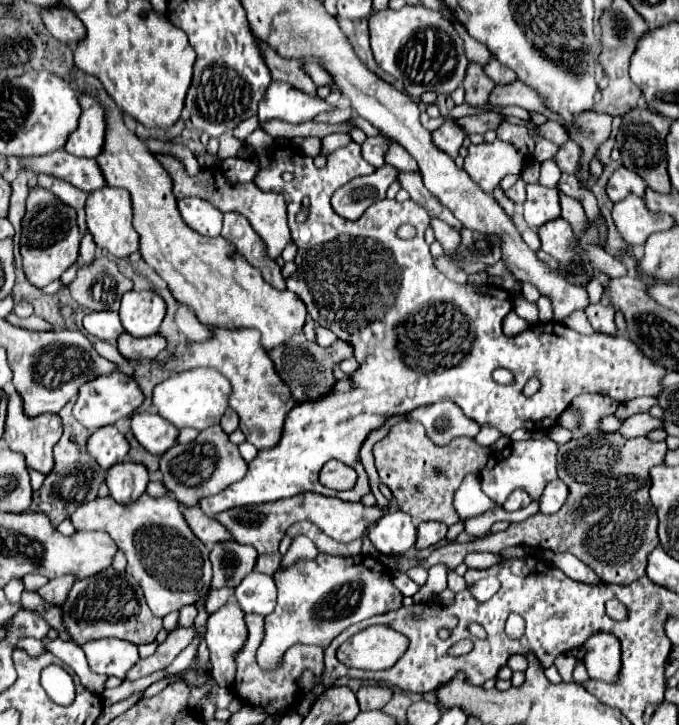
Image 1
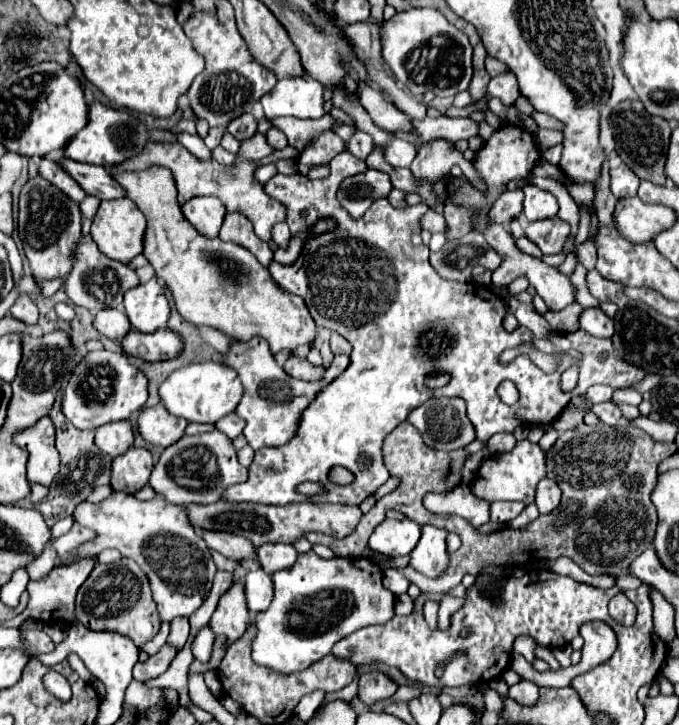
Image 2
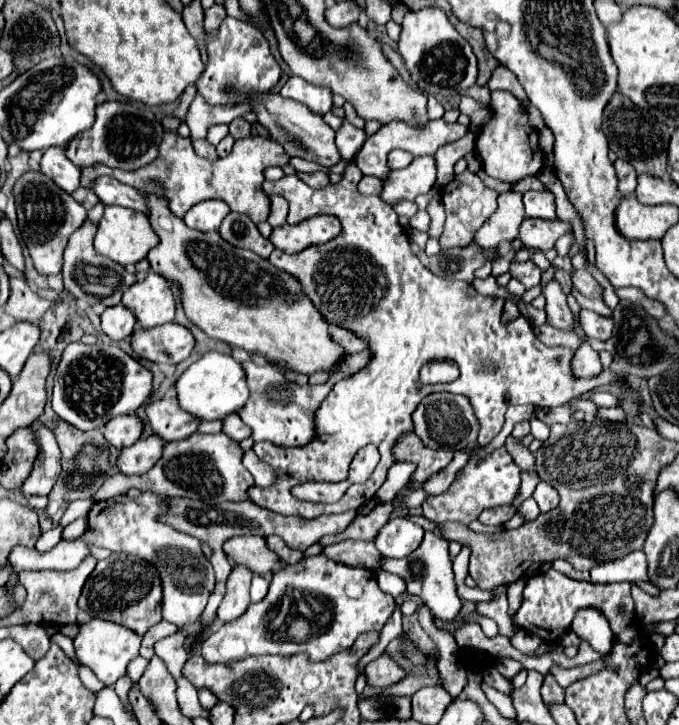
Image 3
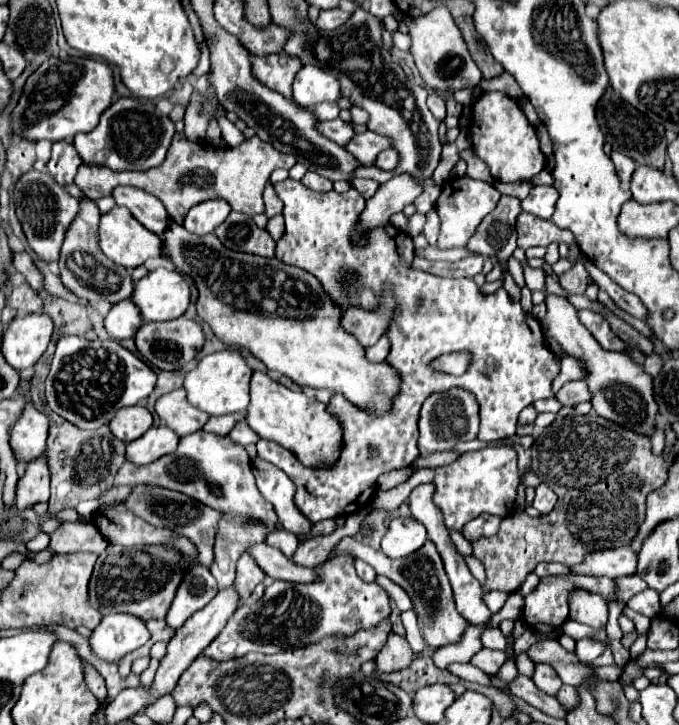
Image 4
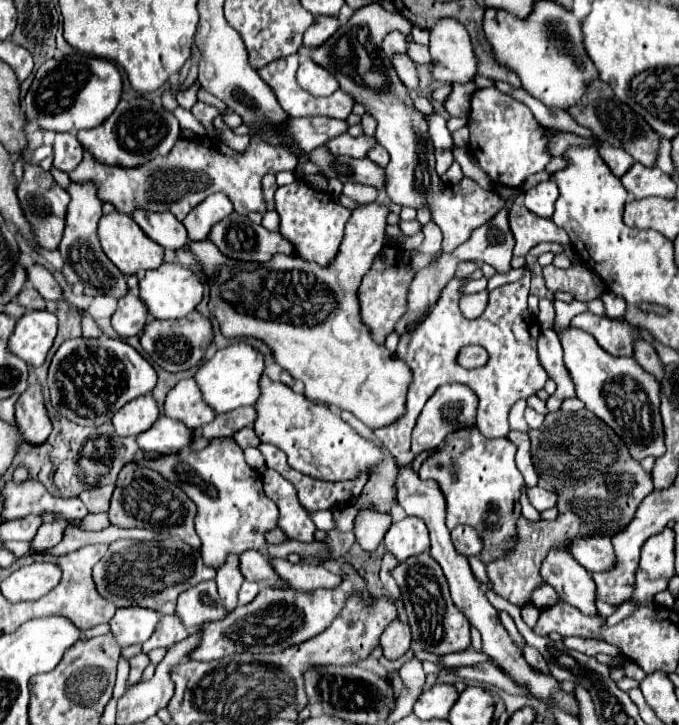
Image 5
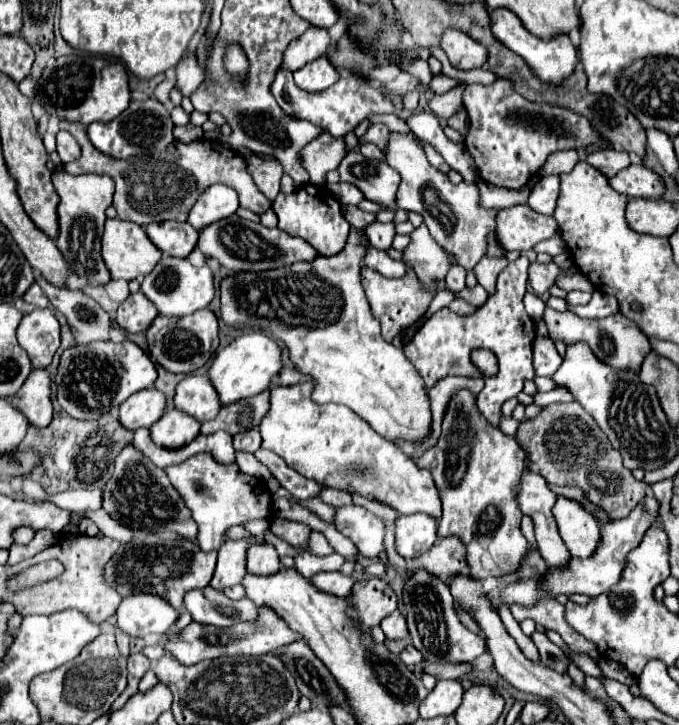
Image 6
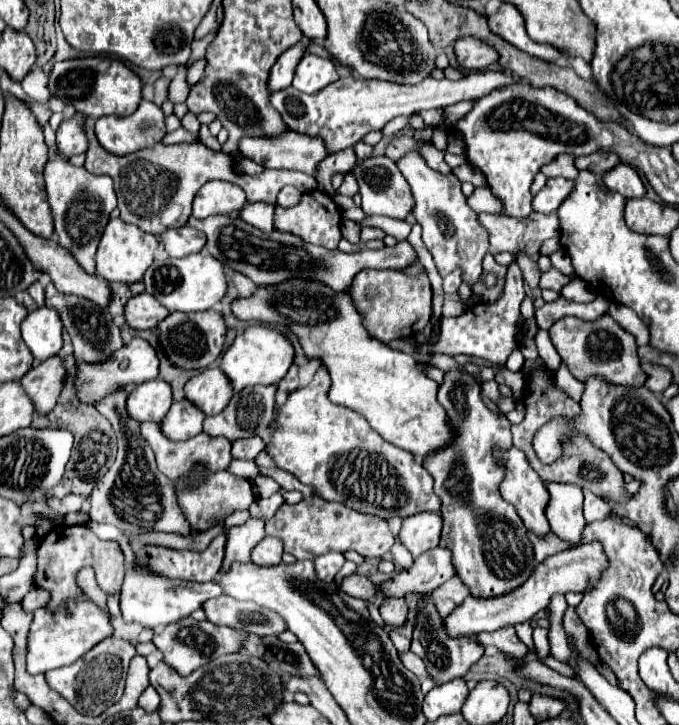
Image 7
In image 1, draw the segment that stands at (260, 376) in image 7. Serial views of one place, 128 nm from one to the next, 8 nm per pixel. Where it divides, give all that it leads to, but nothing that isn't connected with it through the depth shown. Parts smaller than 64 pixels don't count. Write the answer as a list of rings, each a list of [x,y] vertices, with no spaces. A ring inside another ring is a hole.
[[[194,368],[188,372],[180,372],[180,376],[170,376],[164,382],[160,382],[152,392],[152,404],[156,406],[158,414],[176,428],[206,430],[220,422],[228,406],[228,392],[230,384],[220,372],[212,368]]]

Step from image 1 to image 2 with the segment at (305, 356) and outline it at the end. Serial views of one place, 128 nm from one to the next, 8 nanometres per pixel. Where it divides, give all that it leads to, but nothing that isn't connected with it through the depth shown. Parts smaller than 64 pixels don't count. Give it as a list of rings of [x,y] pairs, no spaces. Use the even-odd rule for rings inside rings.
[[[332,334],[332,352],[334,354],[350,354],[352,346],[348,344],[348,340],[344,340],[340,334]],[[290,354],[290,358],[284,364],[284,372],[292,378],[304,380],[304,382],[318,382],[324,378],[324,366],[314,366],[304,358],[298,358],[296,354]]]

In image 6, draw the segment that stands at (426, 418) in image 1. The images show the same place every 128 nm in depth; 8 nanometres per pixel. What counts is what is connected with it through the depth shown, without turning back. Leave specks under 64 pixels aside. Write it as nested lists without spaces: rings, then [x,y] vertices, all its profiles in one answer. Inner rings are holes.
[[[448,376],[444,380],[440,380],[430,392],[430,410],[432,410],[432,426],[430,426],[430,434],[428,438],[424,438],[420,442],[420,448],[426,450],[430,446],[436,444],[438,436],[440,436],[440,426],[444,420],[444,412],[448,410],[452,398],[460,392],[460,390],[470,390],[474,396],[482,390],[484,382],[480,378],[458,378],[458,376]]]

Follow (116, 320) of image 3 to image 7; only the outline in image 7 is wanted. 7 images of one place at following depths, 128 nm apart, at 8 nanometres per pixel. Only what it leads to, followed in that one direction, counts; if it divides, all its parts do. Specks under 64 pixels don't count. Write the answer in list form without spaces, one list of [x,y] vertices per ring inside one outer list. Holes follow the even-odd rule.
[[[146,292],[132,296],[124,306],[126,324],[134,330],[156,328],[156,324],[164,320],[168,314],[170,312],[154,296],[148,296]]]

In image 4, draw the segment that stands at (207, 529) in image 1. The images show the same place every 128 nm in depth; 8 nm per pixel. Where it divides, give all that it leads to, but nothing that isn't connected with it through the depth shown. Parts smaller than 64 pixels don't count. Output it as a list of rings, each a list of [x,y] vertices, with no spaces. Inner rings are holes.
[[[266,542],[252,544],[248,548],[248,554],[262,568],[262,572],[268,578],[272,578],[272,580],[276,580],[276,578],[288,580],[288,582],[312,582],[312,580],[316,580],[316,572],[314,570],[294,564],[280,550],[268,546]]]

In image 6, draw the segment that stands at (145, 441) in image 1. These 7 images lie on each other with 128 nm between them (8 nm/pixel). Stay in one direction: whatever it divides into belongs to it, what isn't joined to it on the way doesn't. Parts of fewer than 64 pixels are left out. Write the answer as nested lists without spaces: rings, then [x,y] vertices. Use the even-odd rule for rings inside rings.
[[[188,374],[178,386],[174,406],[180,412],[196,418],[198,422],[214,420],[220,412],[220,400],[206,374]]]

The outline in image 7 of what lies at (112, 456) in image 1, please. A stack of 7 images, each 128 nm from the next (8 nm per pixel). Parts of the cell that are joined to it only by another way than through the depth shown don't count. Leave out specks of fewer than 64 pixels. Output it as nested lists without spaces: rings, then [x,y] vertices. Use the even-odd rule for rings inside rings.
[[[150,380],[136,386],[128,394],[128,416],[136,422],[160,422],[172,404],[170,384],[164,380]]]

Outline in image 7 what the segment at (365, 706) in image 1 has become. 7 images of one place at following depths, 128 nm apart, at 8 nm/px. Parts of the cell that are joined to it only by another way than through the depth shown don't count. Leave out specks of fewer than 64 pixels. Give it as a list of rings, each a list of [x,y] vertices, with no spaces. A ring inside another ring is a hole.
[[[400,598],[400,600],[384,600],[384,604],[380,606],[380,614],[382,614],[388,628],[400,628],[406,622],[408,606],[406,606],[404,598]]]

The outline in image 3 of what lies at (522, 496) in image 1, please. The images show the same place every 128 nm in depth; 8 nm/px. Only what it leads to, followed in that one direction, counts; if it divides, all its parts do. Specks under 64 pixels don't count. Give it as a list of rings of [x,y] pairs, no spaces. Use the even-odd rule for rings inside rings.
[[[508,504],[508,506],[496,506],[496,508],[484,510],[478,516],[478,520],[482,524],[488,524],[488,526],[504,526],[514,514],[516,514],[516,508],[512,504]]]

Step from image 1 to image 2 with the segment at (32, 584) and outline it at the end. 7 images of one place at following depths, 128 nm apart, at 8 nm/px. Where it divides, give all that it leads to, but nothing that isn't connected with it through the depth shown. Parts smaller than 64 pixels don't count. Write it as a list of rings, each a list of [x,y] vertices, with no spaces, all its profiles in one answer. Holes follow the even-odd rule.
[[[46,548],[46,550],[42,552],[42,556],[40,556],[38,560],[34,560],[34,562],[32,562],[32,566],[28,564],[26,572],[28,572],[30,580],[44,578],[44,574],[48,574],[48,572],[54,568],[54,556],[56,556],[56,554],[54,554],[50,548]]]

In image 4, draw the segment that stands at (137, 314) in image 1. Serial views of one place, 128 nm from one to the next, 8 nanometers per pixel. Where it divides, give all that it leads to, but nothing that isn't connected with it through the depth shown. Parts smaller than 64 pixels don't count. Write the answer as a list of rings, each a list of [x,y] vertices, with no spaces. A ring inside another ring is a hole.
[[[156,268],[136,282],[130,300],[140,310],[144,322],[164,322],[180,318],[190,302],[190,288],[176,270]]]

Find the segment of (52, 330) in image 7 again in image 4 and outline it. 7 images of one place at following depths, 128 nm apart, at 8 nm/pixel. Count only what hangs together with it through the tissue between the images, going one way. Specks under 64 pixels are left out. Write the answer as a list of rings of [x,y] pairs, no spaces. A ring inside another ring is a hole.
[[[46,314],[16,316],[4,330],[2,356],[14,370],[26,370],[46,352],[52,320]]]

